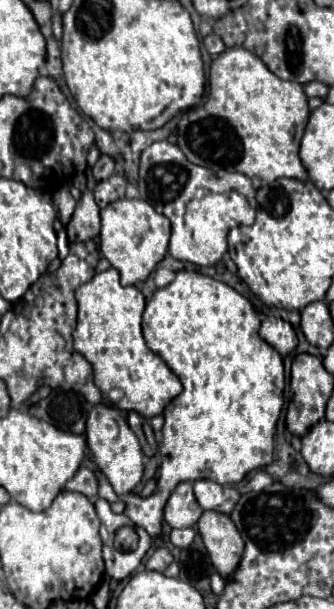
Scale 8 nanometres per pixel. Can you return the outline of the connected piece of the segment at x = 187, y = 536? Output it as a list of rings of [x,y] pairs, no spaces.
[[[172,529],[170,541],[172,541],[178,549],[184,549],[184,547],[188,547],[188,545],[194,541],[194,535],[196,535],[194,529]]]

